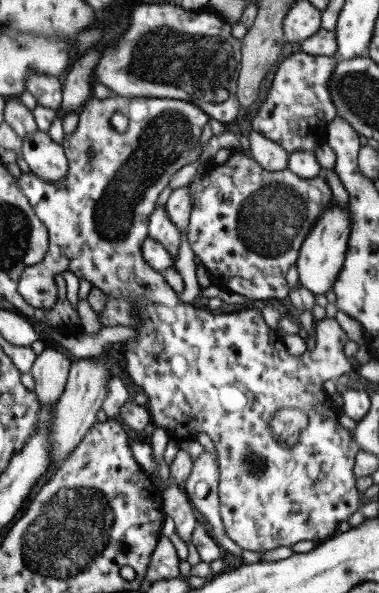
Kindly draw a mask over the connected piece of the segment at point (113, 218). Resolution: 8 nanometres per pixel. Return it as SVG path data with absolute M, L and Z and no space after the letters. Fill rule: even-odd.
M110 95L104 99L88 98L78 109L78 121L76 129L73 133L64 134L61 146L63 153L67 159L66 175L64 175L60 183L53 181L44 181L39 177L30 173L20 174L17 179L18 187L27 202L30 204L32 211L36 217L44 224L47 229L48 243L47 253L37 263L31 266L26 266L22 270L22 274L18 279L16 292L28 303L36 309L50 309L55 303L54 275L62 273L62 271L71 271L76 278L82 278L88 281L91 288L105 293L107 298L126 298L132 299L134 305L132 310L138 314L138 318L142 320L140 327L135 329L136 334L134 339L122 342L119 347L124 355L124 365L128 377L132 379L132 383L136 387L140 387L145 392L146 401L145 407L151 416L154 425L165 429L169 437L179 441L182 445L193 439L198 432L206 433L211 439L216 455L216 461L219 471L219 480L217 483L217 500L219 501L219 516L221 517L225 534L237 544L241 549L248 551L263 552L275 547L291 547L297 541L308 541L308 539L320 542L328 537L331 537L332 530L336 529L339 523L347 521L348 517L358 509L359 491L355 486L356 477L352 473L352 466L356 452L359 450L356 442L351 436L352 431L343 429L337 421L337 407L334 404L331 395L323 390L323 383L326 380L340 377L343 373L350 371L355 364L344 356L344 343L347 338L342 329L334 318L323 318L320 321L314 320L314 349L305 351L302 355L288 355L282 335L276 330L267 327L260 316L260 311L256 309L240 310L238 312L233 309L224 308L218 312L208 311L198 304L182 303L177 294L172 291L168 283L163 279L162 272L154 271L142 259L140 246L147 238L147 219L155 207L155 201L161 189L164 189L168 183L168 178L172 177L175 171L178 171L182 165L192 163L197 159L200 153L198 147L198 139L200 131L206 121L206 115L199 107L192 103L185 102L179 99L158 99L153 97L120 97L119 95ZM113 113L122 113L128 119L128 127L125 132L118 133L114 127L110 125L110 116Z

